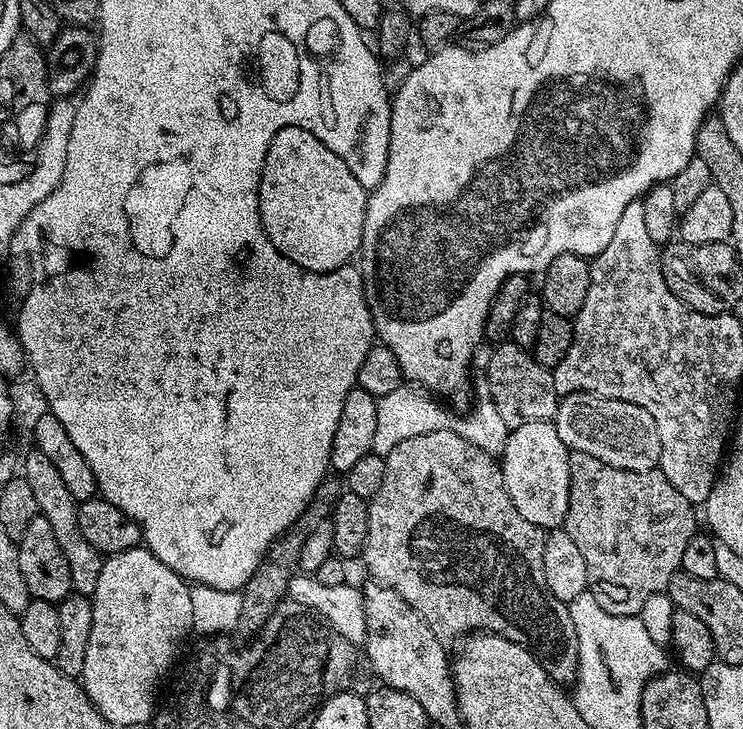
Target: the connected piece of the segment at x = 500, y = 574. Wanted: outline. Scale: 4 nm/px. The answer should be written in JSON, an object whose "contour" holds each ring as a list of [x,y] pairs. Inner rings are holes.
{"contour":[[[451,427],[442,430],[434,430],[430,434],[418,434],[418,438],[406,438],[406,442],[398,442],[394,450],[390,450],[388,455],[383,457],[385,462],[385,473],[382,474],[381,486],[372,499],[368,500],[368,513],[370,514],[370,523],[366,526],[366,546],[362,553],[362,561],[368,567],[368,572],[373,581],[377,584],[384,584],[387,588],[392,588],[401,598],[411,607],[418,606],[418,609],[426,598],[426,586],[436,580],[436,574],[448,572],[448,582],[462,584],[458,590],[464,596],[464,608],[468,610],[468,616],[472,620],[478,620],[482,626],[488,626],[488,634],[501,636],[515,644],[521,644],[527,652],[532,652],[536,661],[546,670],[546,674],[552,679],[552,683],[559,686],[568,686],[575,681],[576,671],[578,670],[578,638],[574,634],[574,622],[570,622],[568,605],[563,604],[546,586],[546,578],[542,574],[542,546],[544,545],[545,529],[534,526],[514,510],[514,502],[510,502],[510,496],[506,494],[504,485],[504,475],[500,469],[497,457],[491,456],[489,452],[484,452],[471,444],[468,440],[460,436],[459,431]]]}

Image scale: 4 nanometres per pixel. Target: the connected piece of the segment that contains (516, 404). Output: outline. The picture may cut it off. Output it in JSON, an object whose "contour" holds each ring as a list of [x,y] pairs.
{"contour":[[[500,342],[495,345],[492,357],[488,360],[489,396],[498,410],[502,422],[506,422],[509,430],[522,426],[526,422],[551,421],[556,414],[558,393],[554,386],[554,378],[549,369],[543,368],[532,357],[527,348],[519,348],[511,342]]]}

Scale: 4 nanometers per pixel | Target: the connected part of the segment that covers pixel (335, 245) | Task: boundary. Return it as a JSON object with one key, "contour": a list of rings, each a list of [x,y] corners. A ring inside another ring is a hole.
{"contour":[[[301,127],[280,128],[268,141],[265,158],[265,169],[260,172],[259,180],[259,218],[269,243],[281,256],[310,273],[332,272],[351,261],[348,259],[353,259],[360,249],[365,222],[368,192],[363,181],[350,172],[348,164],[332,148]],[[280,184],[288,184],[288,200],[280,200]]]}

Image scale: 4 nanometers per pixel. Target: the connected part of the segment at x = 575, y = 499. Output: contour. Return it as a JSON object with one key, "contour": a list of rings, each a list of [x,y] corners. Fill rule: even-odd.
{"contour":[[[573,451],[568,453],[568,465],[570,466],[570,502],[564,515],[562,527],[566,534],[570,534],[571,540],[578,545],[578,551],[581,552],[582,558],[586,558],[588,591],[594,594],[598,606],[602,606],[602,610],[606,610],[610,614],[640,616],[643,613],[643,608],[648,604],[648,599],[651,596],[658,595],[659,592],[661,595],[667,589],[669,582],[672,581],[672,577],[680,571],[682,554],[686,551],[686,542],[690,542],[690,538],[697,535],[698,532],[698,528],[696,528],[696,520],[698,524],[697,509],[689,500],[682,498],[682,494],[678,494],[678,490],[674,490],[674,486],[670,486],[670,478],[666,478],[666,474],[662,474],[659,467],[642,470],[641,472],[638,470],[622,470],[618,466],[610,466],[598,458],[590,458],[590,454]]]}

